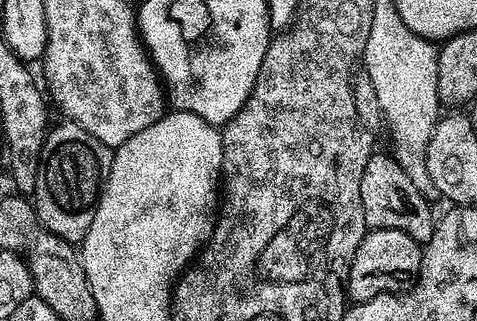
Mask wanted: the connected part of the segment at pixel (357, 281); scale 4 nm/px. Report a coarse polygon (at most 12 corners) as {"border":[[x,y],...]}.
{"border":[[368,229],[348,272],[357,303],[411,288],[421,242]]}

